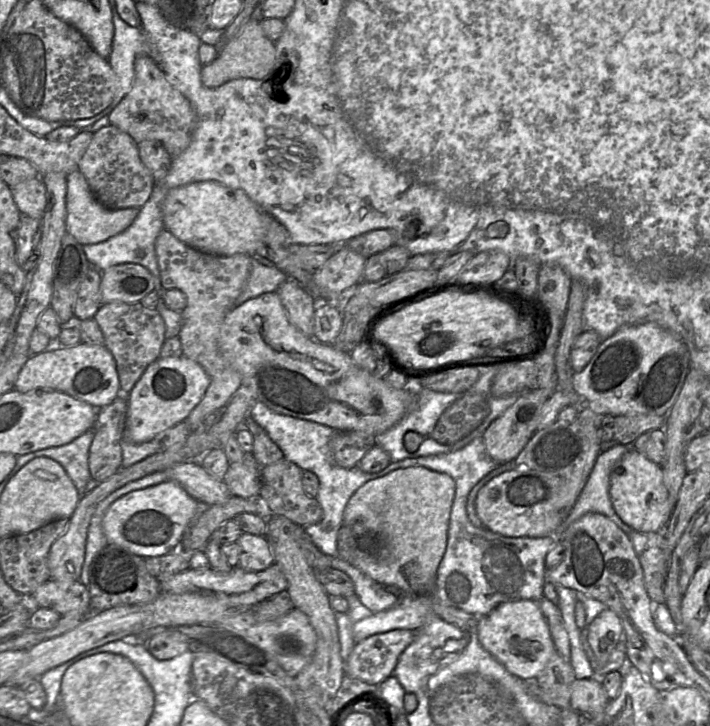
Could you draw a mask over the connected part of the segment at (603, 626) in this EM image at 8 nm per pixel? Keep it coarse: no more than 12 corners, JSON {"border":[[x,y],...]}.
{"border":[[605,608],[587,627],[599,679],[623,637],[619,616]]}

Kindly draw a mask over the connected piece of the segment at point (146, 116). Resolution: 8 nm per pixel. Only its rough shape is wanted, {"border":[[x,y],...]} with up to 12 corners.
{"border":[[149,56],[108,115],[137,144],[175,158],[197,122],[189,100]]}

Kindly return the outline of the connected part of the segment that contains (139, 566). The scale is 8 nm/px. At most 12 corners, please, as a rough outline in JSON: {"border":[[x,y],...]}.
{"border":[[108,544],[90,566],[91,609],[150,603],[145,558]]}

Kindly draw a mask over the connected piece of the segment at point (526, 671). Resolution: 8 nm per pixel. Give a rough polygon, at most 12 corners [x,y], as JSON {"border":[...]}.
{"border":[[536,601],[479,617],[482,647],[535,680],[557,653]]}

